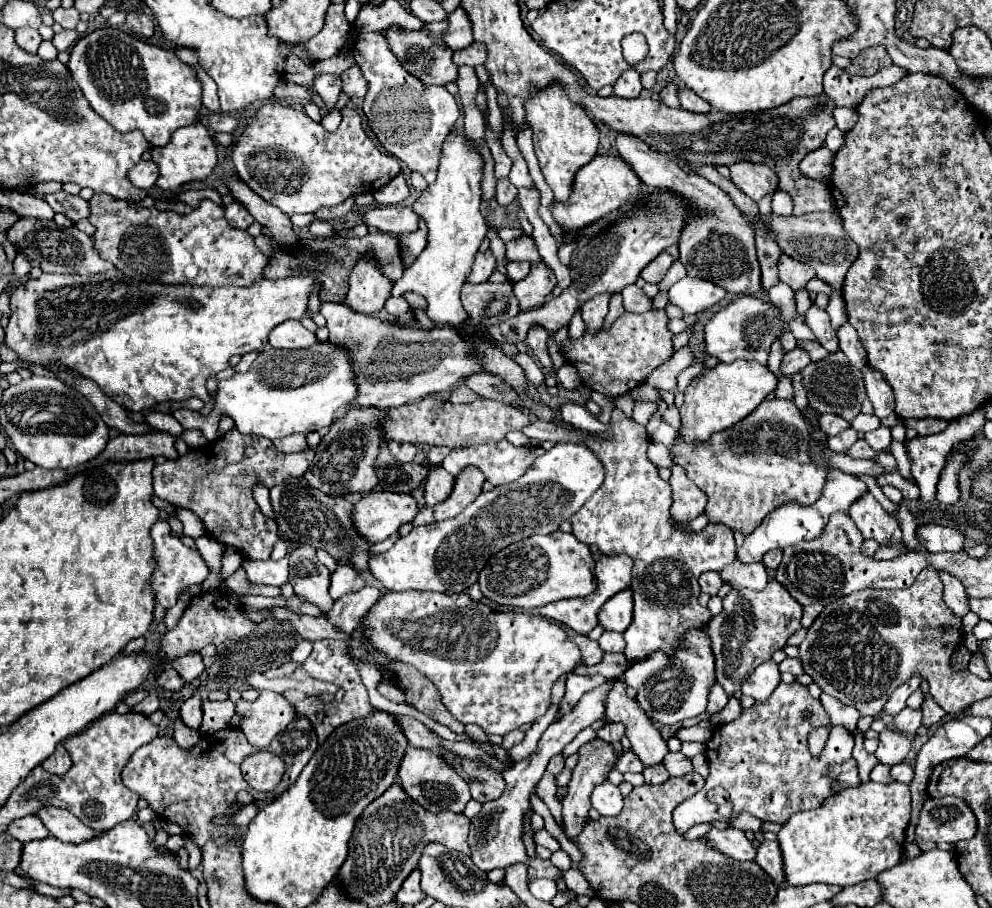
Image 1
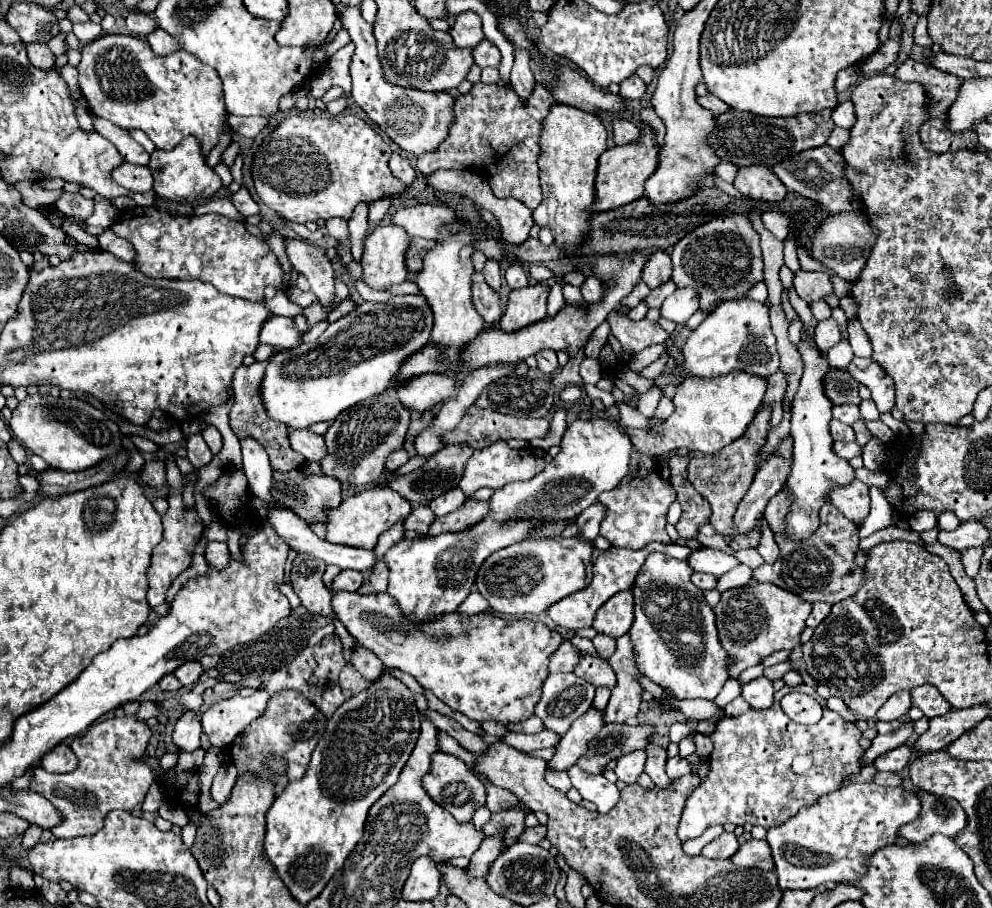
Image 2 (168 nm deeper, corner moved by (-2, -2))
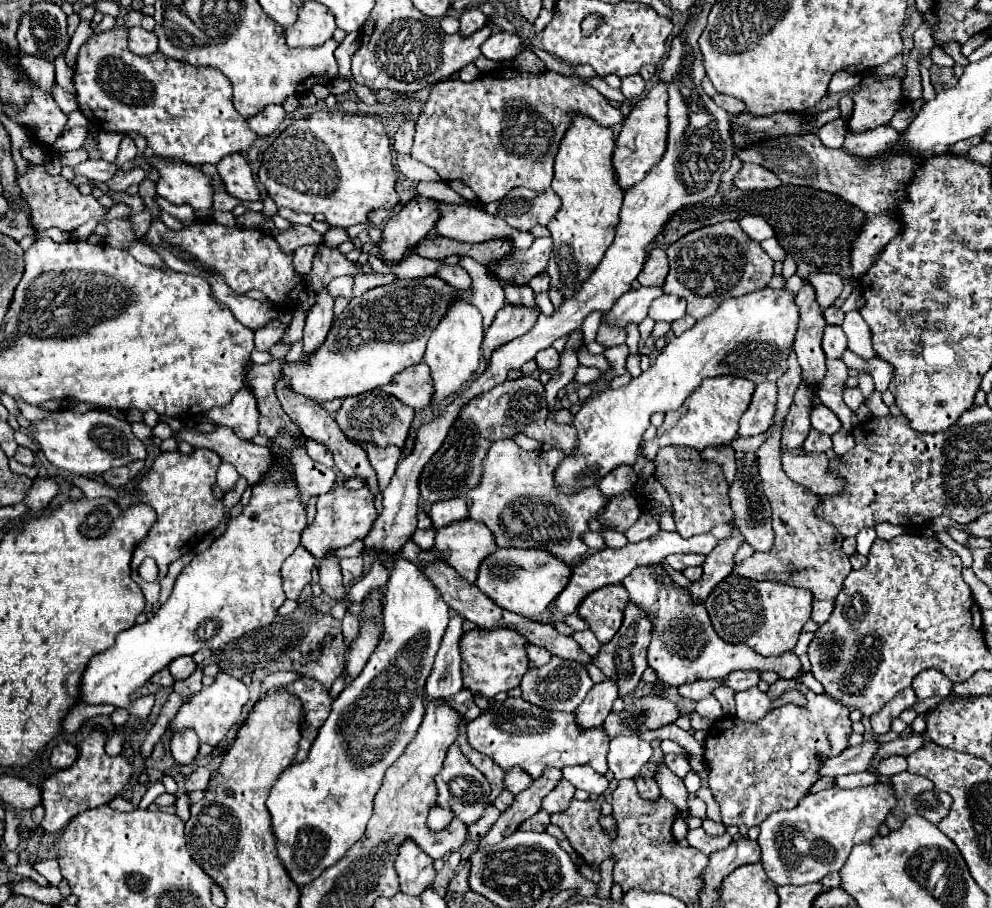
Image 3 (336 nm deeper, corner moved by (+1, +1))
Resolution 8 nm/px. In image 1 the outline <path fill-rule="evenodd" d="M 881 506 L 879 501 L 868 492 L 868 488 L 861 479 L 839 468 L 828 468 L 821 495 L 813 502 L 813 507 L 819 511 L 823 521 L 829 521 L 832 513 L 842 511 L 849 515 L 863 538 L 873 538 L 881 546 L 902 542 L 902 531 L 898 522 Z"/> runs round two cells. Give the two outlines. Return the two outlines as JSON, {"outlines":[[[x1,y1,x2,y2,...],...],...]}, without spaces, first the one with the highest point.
{"outlines":[[[828,468,821,495,813,502,813,507,819,511,823,521,829,521,834,512,848,514,849,507,865,493,868,493,868,488,857,476,845,473,839,468]],[[871,493,862,494,849,507,852,519,863,538,873,538,879,545,902,542,902,531,894,517,891,517]]]}

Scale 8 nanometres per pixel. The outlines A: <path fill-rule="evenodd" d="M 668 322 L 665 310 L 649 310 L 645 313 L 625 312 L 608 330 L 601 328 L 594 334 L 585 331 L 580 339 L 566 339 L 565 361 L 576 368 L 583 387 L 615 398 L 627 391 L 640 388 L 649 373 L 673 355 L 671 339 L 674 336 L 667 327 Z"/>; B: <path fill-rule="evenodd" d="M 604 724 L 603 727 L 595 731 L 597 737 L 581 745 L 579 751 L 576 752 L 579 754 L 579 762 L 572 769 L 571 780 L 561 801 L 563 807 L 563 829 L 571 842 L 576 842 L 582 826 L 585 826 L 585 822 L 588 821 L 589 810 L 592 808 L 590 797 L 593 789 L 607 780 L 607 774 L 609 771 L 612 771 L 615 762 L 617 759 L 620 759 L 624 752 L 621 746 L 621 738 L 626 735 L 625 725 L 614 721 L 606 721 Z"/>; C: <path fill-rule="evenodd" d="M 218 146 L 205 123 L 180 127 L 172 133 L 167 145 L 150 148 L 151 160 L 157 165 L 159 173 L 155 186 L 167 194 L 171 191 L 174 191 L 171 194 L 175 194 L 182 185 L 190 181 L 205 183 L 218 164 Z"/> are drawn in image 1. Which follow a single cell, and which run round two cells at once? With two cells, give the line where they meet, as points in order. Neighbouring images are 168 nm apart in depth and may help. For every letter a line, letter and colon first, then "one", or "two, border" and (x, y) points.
A: one
B: two, border (597, 737), (608, 740), (619, 756)
C: one

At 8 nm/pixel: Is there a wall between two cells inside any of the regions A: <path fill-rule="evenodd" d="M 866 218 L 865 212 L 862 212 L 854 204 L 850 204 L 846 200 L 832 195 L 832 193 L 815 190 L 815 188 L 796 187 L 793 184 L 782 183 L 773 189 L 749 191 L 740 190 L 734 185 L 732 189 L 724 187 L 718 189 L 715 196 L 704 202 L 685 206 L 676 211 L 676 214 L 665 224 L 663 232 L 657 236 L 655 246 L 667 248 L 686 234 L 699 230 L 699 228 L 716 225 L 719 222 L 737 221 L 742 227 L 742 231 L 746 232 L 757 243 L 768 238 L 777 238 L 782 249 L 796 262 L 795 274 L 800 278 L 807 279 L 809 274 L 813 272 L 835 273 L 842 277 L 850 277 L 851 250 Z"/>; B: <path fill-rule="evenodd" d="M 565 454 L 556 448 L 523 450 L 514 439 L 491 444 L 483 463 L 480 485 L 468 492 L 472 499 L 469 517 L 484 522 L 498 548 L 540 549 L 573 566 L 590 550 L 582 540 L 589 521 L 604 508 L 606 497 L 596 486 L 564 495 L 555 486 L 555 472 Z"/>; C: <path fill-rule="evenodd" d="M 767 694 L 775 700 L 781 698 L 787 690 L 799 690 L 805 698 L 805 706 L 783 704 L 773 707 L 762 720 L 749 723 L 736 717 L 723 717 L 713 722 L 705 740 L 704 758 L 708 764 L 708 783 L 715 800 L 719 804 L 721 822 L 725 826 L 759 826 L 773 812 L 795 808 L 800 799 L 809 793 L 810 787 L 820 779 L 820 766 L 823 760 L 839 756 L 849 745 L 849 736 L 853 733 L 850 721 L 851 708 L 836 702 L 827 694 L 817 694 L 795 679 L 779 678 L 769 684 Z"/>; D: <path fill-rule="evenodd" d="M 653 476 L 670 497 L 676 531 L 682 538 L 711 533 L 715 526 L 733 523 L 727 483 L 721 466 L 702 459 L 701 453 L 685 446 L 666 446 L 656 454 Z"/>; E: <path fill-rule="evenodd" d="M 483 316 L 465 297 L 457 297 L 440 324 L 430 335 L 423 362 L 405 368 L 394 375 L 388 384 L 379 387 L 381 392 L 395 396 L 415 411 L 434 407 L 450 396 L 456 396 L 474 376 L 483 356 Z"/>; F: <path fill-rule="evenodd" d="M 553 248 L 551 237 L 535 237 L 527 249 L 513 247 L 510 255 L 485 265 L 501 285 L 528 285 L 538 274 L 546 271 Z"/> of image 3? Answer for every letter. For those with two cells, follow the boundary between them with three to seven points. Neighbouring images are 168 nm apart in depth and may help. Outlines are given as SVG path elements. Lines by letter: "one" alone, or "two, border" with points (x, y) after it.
A: two, border (736, 220), (744, 215), (761, 215), (773, 229), (775, 236)
B: one
C: one
D: one
E: two, border (423, 360), (430, 370), (433, 386), (428, 406)
F: one

